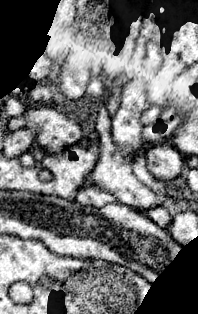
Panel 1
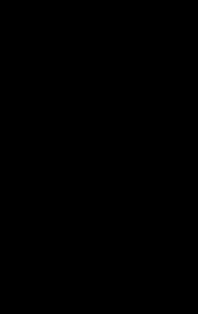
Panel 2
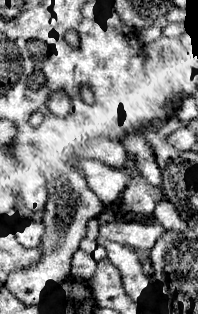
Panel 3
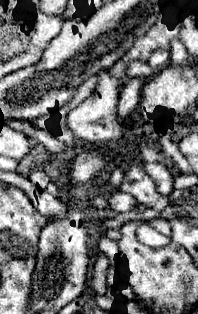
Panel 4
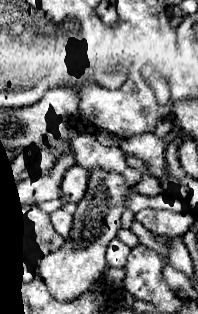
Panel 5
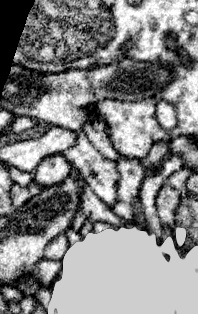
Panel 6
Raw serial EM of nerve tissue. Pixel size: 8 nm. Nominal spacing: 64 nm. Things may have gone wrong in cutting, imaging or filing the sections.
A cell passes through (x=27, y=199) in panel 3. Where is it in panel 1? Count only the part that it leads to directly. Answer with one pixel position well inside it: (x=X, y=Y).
(x=166, y=163)

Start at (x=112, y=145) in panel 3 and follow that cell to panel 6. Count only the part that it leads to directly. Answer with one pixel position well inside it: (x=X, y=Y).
(x=132, y=176)

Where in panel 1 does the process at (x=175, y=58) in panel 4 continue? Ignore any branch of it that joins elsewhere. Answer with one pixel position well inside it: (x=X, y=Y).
(x=17, y=141)

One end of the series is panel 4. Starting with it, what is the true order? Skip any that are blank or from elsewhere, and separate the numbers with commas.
4, 1, 6, 5, 3

